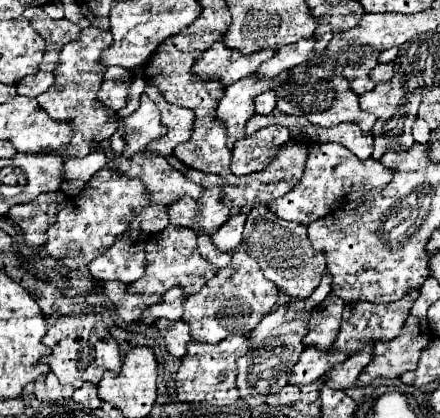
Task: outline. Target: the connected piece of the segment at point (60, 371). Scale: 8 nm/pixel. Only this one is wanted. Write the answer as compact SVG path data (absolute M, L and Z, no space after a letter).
M86 312L86 314L60 314L60 316L46 316L48 332L42 342L52 348L50 354L50 370L58 376L62 384L72 384L80 388L84 382L98 384L104 370L120 370L122 352L118 340L110 334L104 326L104 316L100 312Z

